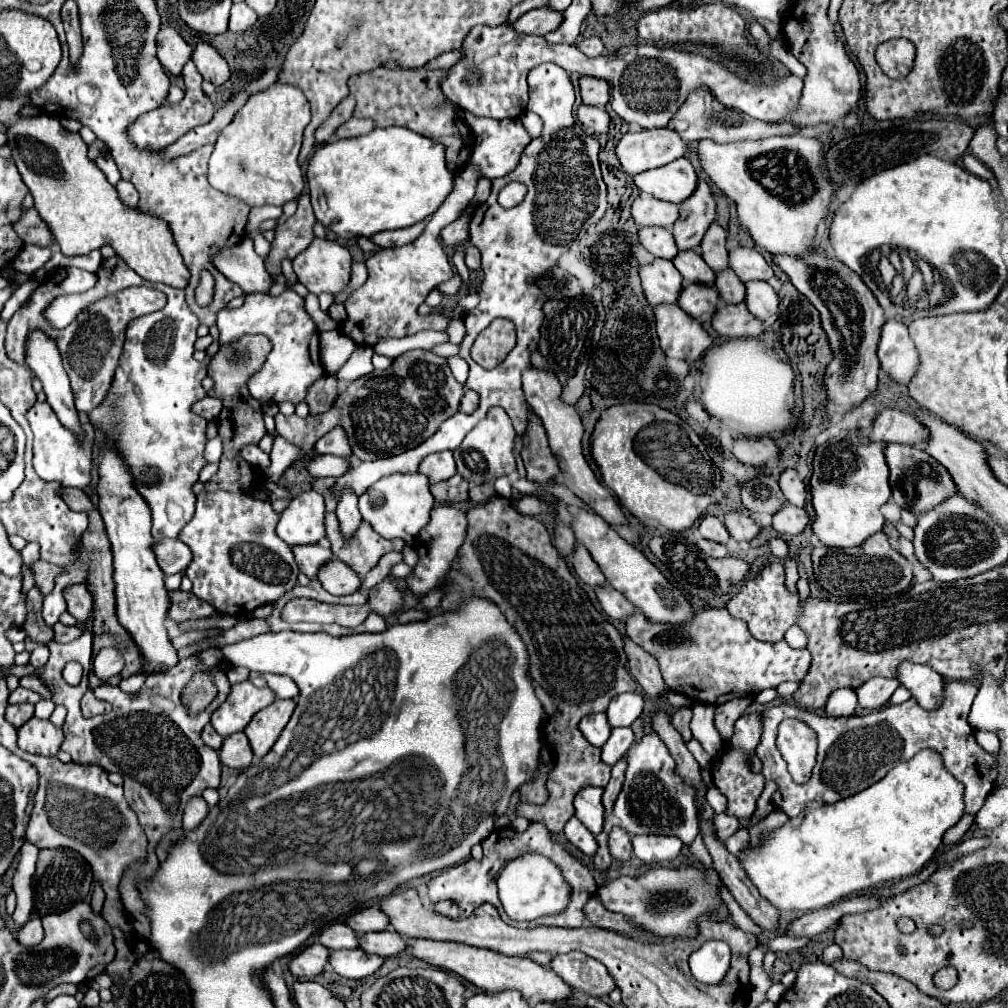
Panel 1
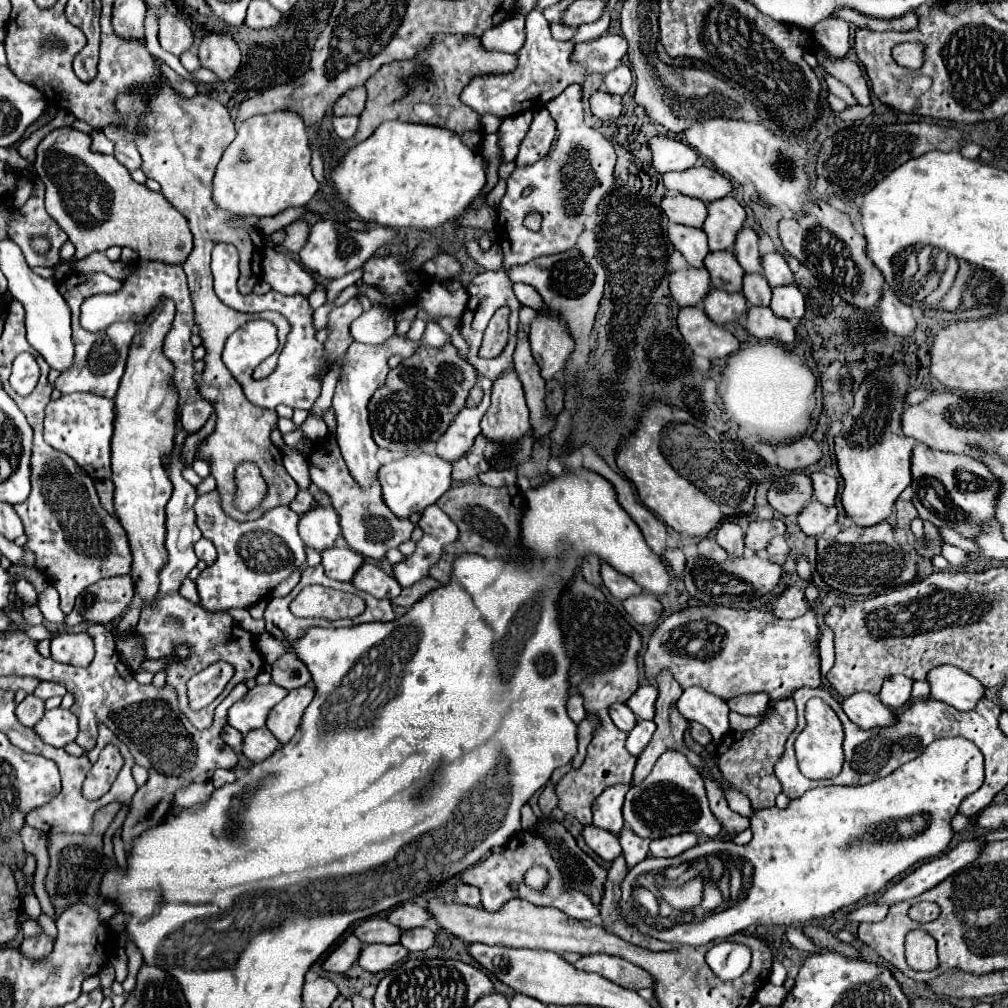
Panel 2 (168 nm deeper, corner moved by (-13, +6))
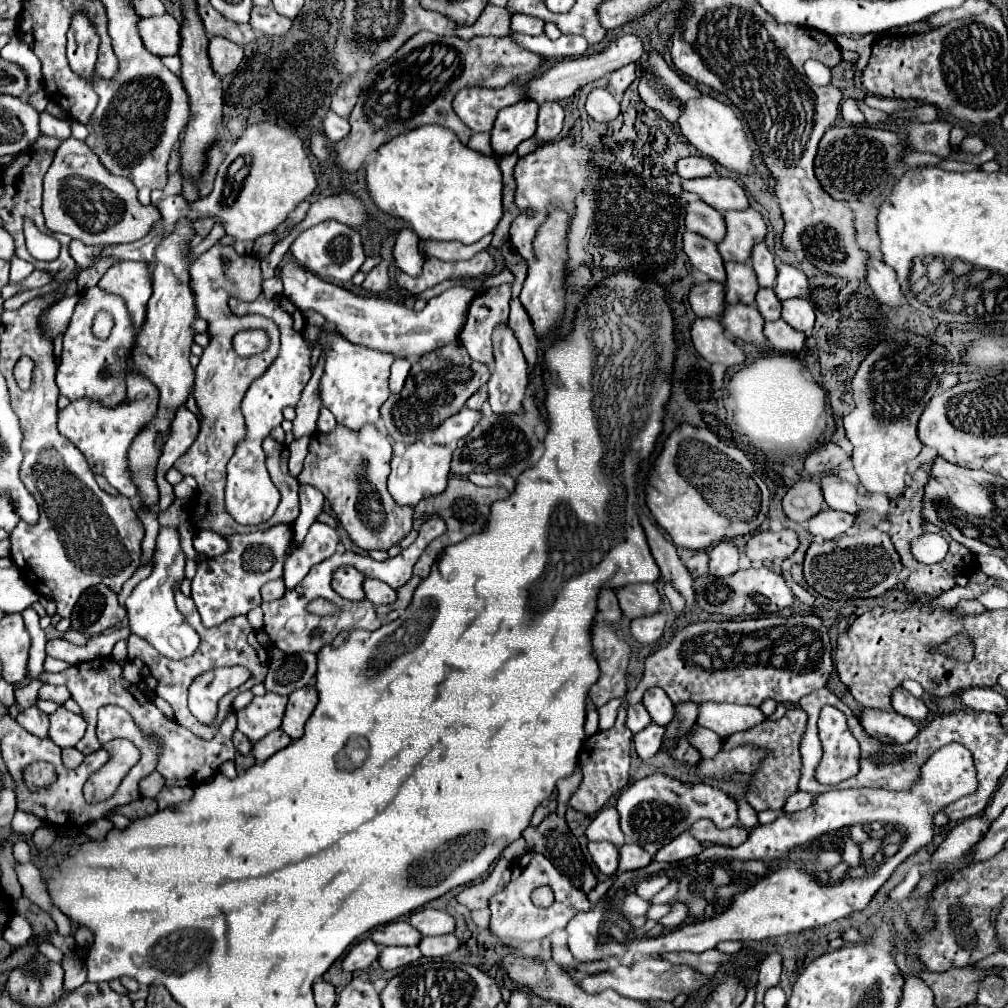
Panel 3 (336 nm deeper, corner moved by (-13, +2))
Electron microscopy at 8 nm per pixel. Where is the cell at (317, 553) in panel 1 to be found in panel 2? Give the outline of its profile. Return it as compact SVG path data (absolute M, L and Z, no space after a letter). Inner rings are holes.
M343 548L325 550L321 556L323 556L325 574L333 580L339 580L339 582L351 582L355 572L365 562L361 554L357 554L353 550L343 550Z

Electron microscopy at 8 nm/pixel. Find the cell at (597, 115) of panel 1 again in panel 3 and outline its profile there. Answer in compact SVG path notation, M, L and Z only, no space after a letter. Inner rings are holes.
M601 88L591 90L591 94L587 96L587 102L585 102L585 110L597 122L611 122L613 118L617 118L621 114L619 102L613 98L613 94L609 90L601 90Z

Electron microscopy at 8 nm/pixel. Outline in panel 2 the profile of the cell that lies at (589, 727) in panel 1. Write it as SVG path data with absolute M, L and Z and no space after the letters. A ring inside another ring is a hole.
M627 704L611 706L611 718L617 724L617 728L621 728L625 732L629 732L635 726L635 722L637 722L637 716L631 712L631 708Z

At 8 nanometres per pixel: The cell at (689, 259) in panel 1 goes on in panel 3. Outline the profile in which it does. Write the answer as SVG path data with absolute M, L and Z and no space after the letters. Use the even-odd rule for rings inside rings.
M725 262L725 302L727 304L753 304L755 294L759 290L757 276L753 268L741 262Z

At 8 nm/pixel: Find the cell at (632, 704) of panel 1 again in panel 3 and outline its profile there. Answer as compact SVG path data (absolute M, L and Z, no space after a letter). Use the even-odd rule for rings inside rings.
M649 688L643 694L643 706L647 708L647 712L651 714L651 720L655 724L667 726L673 718L673 702L667 698L667 694L661 688Z

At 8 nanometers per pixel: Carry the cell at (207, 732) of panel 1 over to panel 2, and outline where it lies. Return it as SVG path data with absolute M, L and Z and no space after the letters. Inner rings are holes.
M225 726L225 730L223 730L223 740L231 746L231 748L239 748L241 744L243 744L243 734L239 732L239 730L235 730L233 726Z

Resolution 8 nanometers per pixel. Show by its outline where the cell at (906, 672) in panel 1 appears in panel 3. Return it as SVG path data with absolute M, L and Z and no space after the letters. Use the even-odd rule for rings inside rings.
M967 688L959 692L959 698L965 706L977 712L995 712L1003 714L1007 710L1007 700L991 688Z

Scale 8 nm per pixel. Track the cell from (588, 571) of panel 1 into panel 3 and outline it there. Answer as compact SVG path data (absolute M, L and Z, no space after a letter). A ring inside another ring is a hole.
M627 584L615 590L623 616L637 618L659 612L663 608L661 596L653 584Z

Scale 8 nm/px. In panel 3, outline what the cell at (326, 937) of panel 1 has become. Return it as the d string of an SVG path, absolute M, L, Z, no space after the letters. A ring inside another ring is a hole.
M405 920L389 922L369 932L369 938L379 946L417 946L421 934Z

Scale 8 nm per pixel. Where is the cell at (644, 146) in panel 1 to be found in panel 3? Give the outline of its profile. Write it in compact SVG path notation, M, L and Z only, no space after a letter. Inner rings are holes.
M689 156L689 158L681 158L677 162L677 168L681 178L701 178L701 176L713 176L715 168L713 162L709 158L703 156Z

